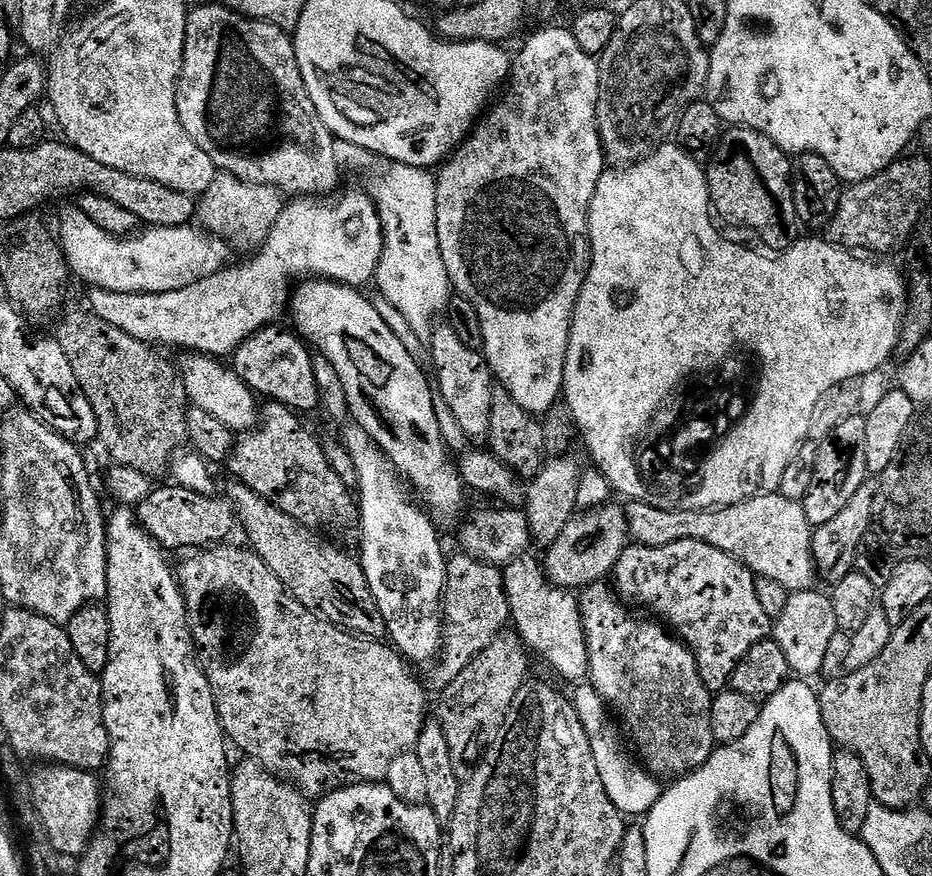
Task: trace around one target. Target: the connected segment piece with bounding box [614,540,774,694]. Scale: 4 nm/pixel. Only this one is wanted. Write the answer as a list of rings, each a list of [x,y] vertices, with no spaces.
[[[679,540],[670,546],[662,546],[661,548],[641,548],[639,546],[629,546],[625,548],[624,553],[620,555],[620,561],[616,563],[614,569],[614,577],[616,576],[615,587],[618,589],[619,595],[625,601],[637,600],[640,604],[645,604],[652,613],[655,614],[679,639],[688,645],[689,650],[694,654],[696,665],[700,671],[702,682],[708,688],[708,691],[715,694],[725,691],[732,683],[732,675],[734,670],[743,660],[744,655],[756,644],[765,643],[769,639],[770,633],[773,631],[774,622],[766,614],[766,610],[762,610],[761,604],[758,602],[758,594],[756,593],[757,577],[750,571],[745,564],[739,564],[738,561],[730,554],[726,554],[722,550],[718,550],[714,546],[710,546],[706,542],[698,542],[697,540]]]

